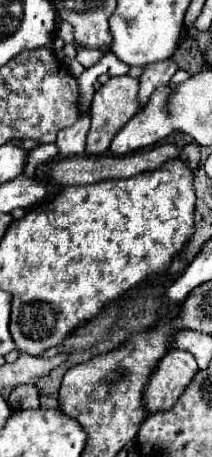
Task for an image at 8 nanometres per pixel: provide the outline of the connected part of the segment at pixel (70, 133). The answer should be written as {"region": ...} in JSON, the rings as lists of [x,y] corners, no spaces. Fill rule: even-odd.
{"region":[[[81,115],[75,125],[67,127],[67,129],[61,129],[59,135],[57,135],[59,155],[63,155],[63,157],[83,155],[89,127],[91,127],[91,117],[89,115]]]}

